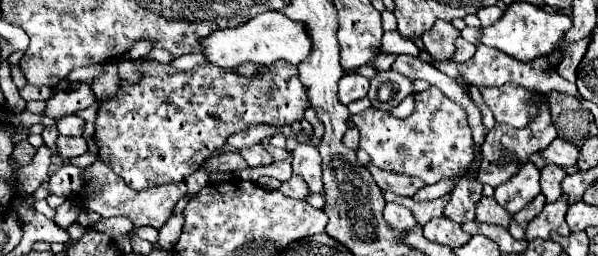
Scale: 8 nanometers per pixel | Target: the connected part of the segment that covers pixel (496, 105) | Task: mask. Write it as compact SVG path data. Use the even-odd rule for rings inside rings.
M502 85L496 89L484 89L482 95L498 123L506 123L520 129L528 125L528 121L536 113L534 107L526 107L526 101L536 99L536 95L524 87Z

